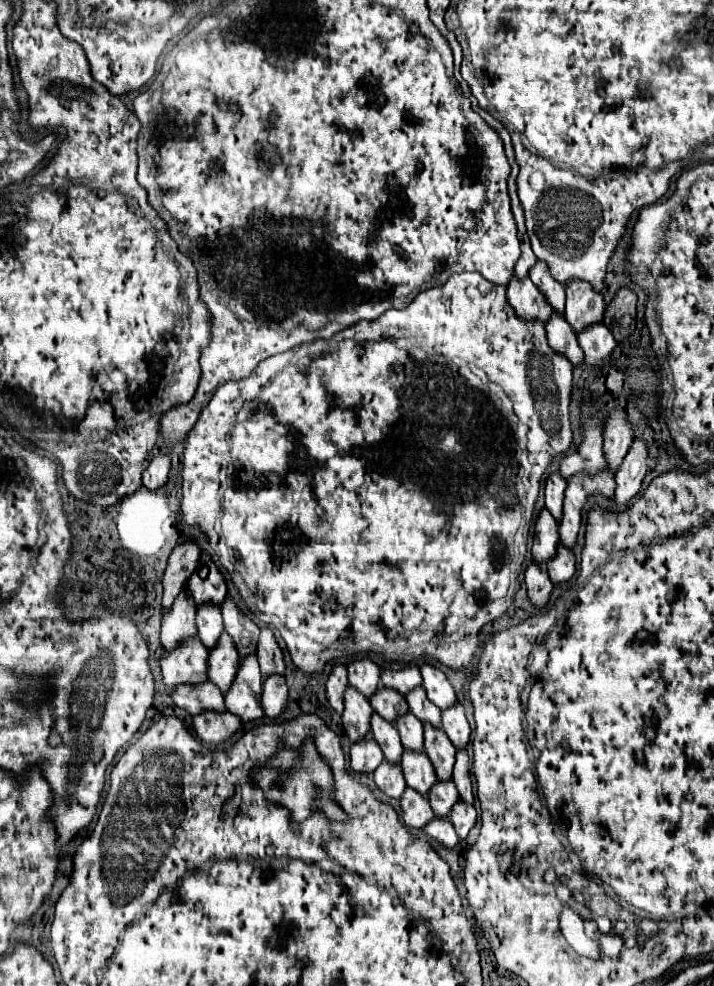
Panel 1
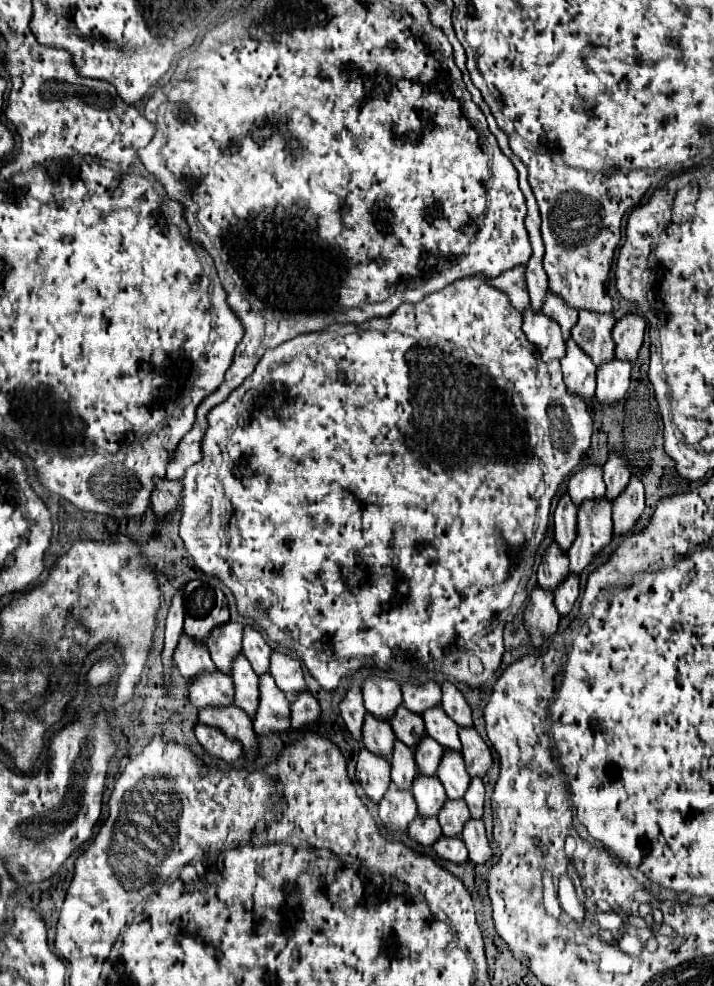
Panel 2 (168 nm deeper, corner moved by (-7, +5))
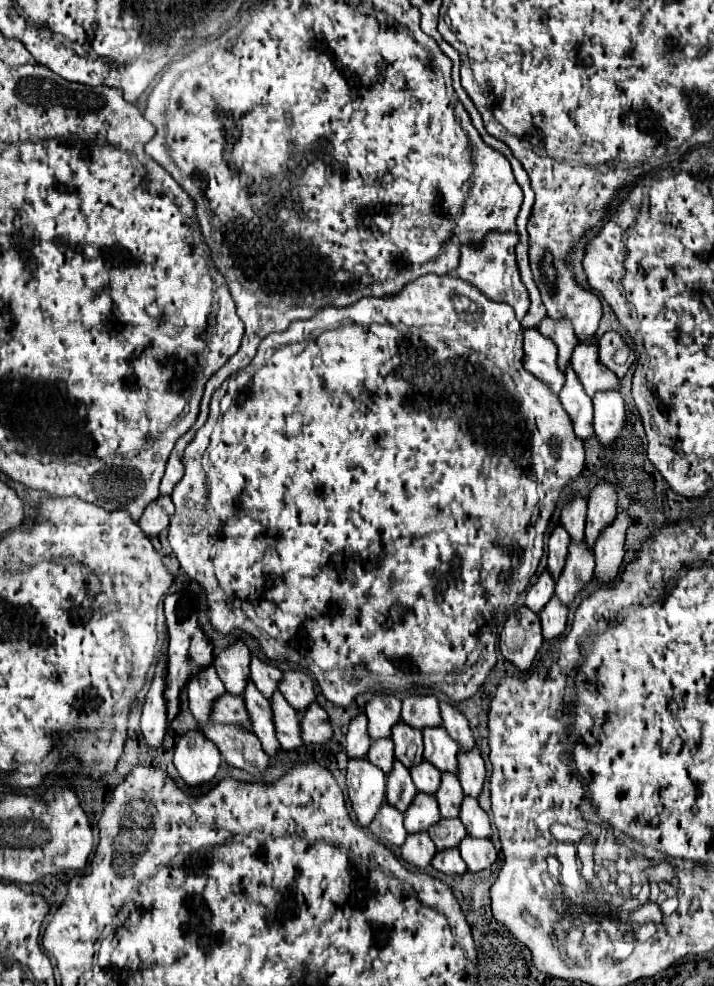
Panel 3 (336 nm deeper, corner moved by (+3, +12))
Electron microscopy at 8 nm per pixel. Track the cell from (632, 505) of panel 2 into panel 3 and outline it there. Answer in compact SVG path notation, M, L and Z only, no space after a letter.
M618 512L616 520L612 522L612 526L608 526L596 546L594 546L594 560L596 560L596 568L594 568L594 578L598 582L612 582L618 576L622 558L624 558L624 538L626 538L626 530L630 526L630 518L626 512Z

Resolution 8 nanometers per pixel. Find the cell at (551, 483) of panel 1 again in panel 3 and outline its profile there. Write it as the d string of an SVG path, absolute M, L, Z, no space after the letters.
M558 526L548 540L548 570L550 570L550 576L554 576L554 580L558 580L564 568L564 562L568 556L568 544L570 544L568 532L562 526Z

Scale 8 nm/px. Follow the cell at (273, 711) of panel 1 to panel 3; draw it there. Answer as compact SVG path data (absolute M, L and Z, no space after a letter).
M312 704L302 714L300 724L302 724L302 738L304 738L306 746L328 744L334 736L334 730L330 726L330 718L318 704Z

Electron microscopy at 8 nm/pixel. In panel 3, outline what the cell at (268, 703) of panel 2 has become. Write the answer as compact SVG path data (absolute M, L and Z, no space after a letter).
M280 692L272 696L272 712L278 740L284 750L298 750L302 746L302 728L298 728L298 712L286 702Z

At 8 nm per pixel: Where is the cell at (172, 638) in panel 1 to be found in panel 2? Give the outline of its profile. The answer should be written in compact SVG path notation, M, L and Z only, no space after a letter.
M184 633L180 635L180 641L176 645L174 663L186 681L202 671L214 671L208 647L204 643L196 643L196 639L188 639L188 635Z

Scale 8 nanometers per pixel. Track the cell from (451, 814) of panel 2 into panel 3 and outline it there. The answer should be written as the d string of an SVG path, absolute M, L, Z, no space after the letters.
M458 818L440 820L428 830L428 834L434 840L436 850L448 850L448 848L458 848L462 838L466 836L466 828L462 828L462 822Z

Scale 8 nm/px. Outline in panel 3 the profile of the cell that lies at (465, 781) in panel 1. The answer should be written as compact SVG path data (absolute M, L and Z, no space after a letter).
M466 796L464 804L460 808L460 820L468 832L468 836L478 836L478 838L490 838L492 828L488 814L478 806L478 800Z

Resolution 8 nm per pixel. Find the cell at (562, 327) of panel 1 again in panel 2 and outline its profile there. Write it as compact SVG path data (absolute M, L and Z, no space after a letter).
M572 339L566 341L566 355L560 359L562 363L562 373L564 373L564 383L568 391L574 391L582 395L584 399L590 399L596 389L596 365Z

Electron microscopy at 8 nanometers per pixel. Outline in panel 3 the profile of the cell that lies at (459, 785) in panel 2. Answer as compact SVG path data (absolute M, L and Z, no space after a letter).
M450 772L442 774L442 784L436 792L436 800L440 806L442 818L458 818L464 794L462 794L462 786L456 774L450 774Z

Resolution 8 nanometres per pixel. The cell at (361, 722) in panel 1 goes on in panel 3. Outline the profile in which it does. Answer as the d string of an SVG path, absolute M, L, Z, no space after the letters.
M390 738L372 742L372 748L368 752L368 760L378 766L384 774L390 774L390 768L394 764L394 742Z

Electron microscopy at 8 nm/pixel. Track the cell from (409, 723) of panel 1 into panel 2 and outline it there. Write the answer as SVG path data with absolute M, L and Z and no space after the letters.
M424 735L424 739L420 739L420 747L416 747L414 755L416 755L416 765L424 775L436 775L436 769L438 769L440 757L442 757L440 743L436 743L430 735Z

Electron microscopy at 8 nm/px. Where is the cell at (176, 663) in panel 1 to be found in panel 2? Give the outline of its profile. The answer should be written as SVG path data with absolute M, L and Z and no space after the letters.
M218 669L204 671L204 675L196 675L196 679L188 683L188 693L194 707L230 705L234 701L232 677Z

